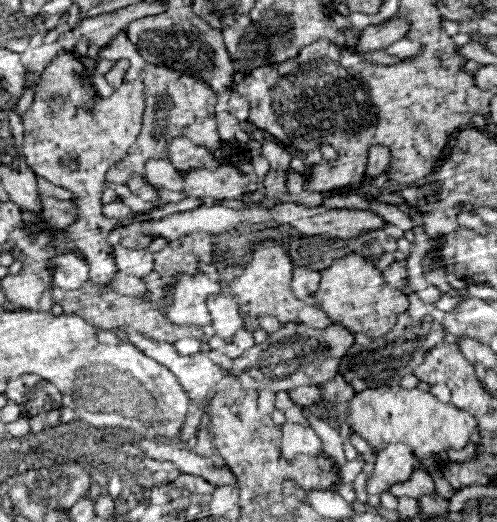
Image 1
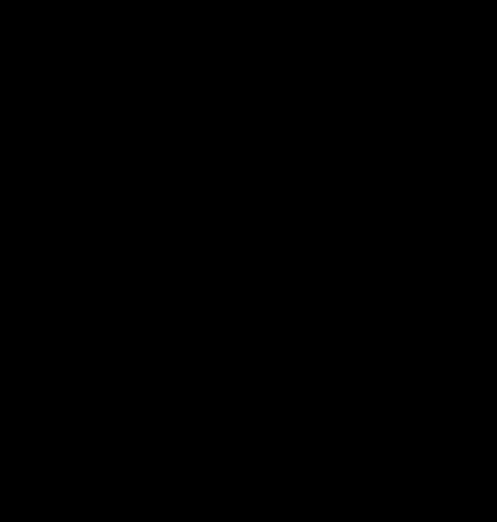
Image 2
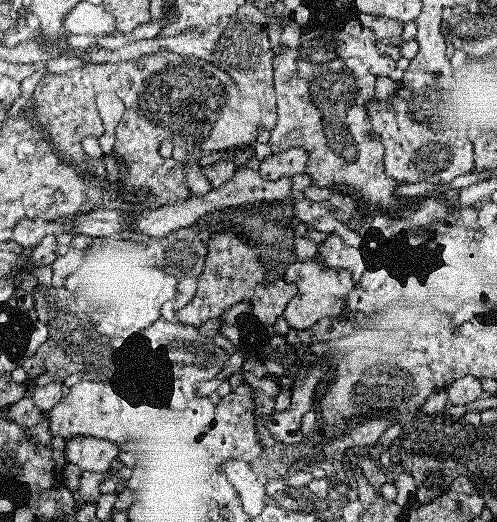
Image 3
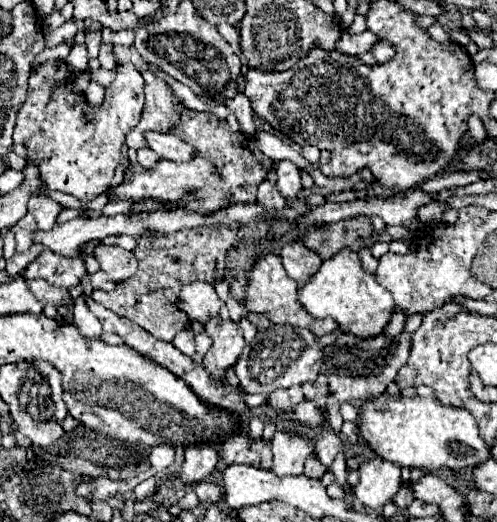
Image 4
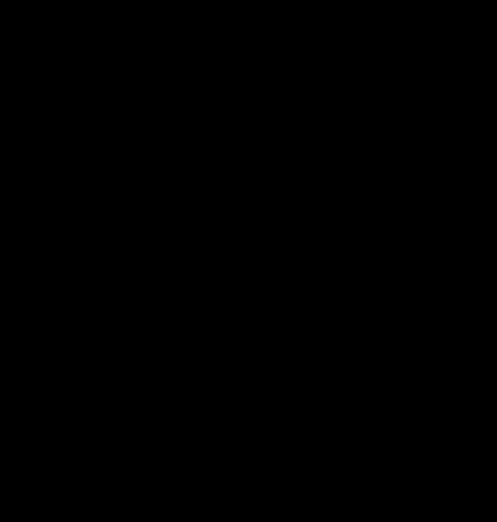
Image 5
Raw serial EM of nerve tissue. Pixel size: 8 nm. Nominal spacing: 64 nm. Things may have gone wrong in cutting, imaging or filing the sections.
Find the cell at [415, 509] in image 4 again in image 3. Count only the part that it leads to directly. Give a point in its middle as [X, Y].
[58, 503]

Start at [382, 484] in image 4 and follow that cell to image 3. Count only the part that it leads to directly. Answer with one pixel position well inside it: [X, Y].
[93, 455]

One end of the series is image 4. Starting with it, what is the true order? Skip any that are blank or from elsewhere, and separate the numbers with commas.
4, 1, 3

